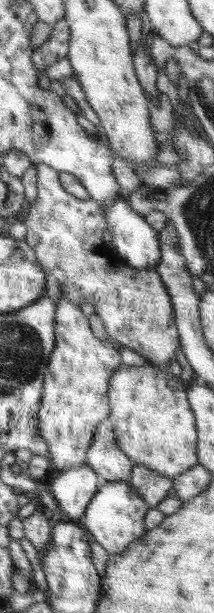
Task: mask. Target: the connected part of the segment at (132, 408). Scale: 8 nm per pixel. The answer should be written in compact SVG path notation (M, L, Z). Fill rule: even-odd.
M142 361L135 366L119 366L111 380L108 393L110 414L108 420L115 432L115 441L133 463L147 465L162 476L177 476L198 463L196 449L197 430L194 413L191 411L186 393L187 384L179 376L167 372L164 367Z

